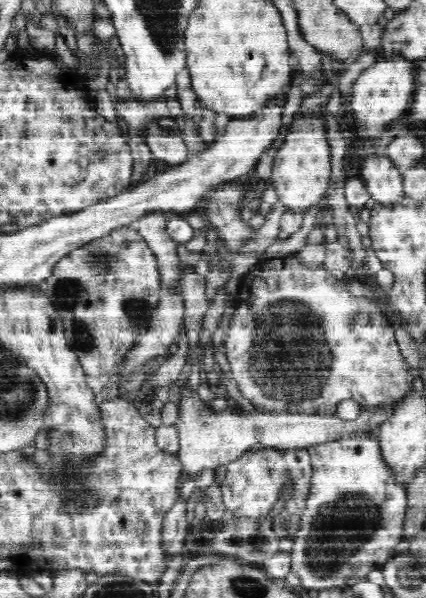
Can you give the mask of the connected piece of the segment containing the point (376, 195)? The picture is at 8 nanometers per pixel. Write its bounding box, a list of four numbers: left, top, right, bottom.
[358,156,404,206]

